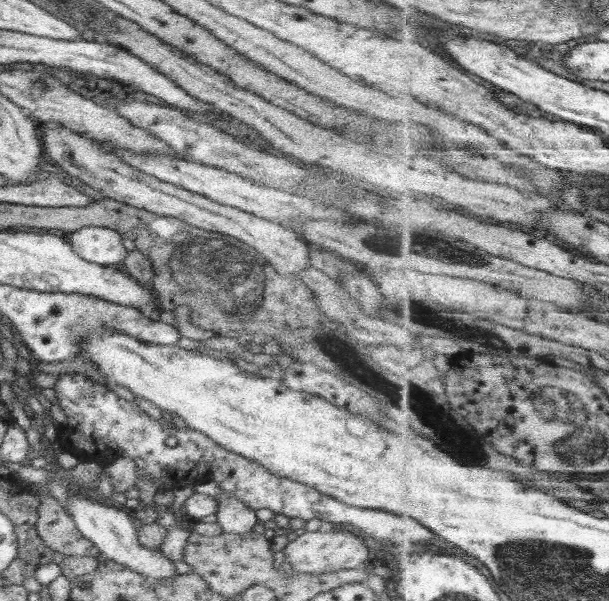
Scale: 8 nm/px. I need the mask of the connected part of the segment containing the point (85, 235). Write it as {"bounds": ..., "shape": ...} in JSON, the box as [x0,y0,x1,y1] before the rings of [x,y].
{"bounds":[67,226,127,267],"shape":[[[87,226],[69,233],[67,238],[78,256],[97,265],[112,267],[127,257],[121,234],[114,229]]]}

